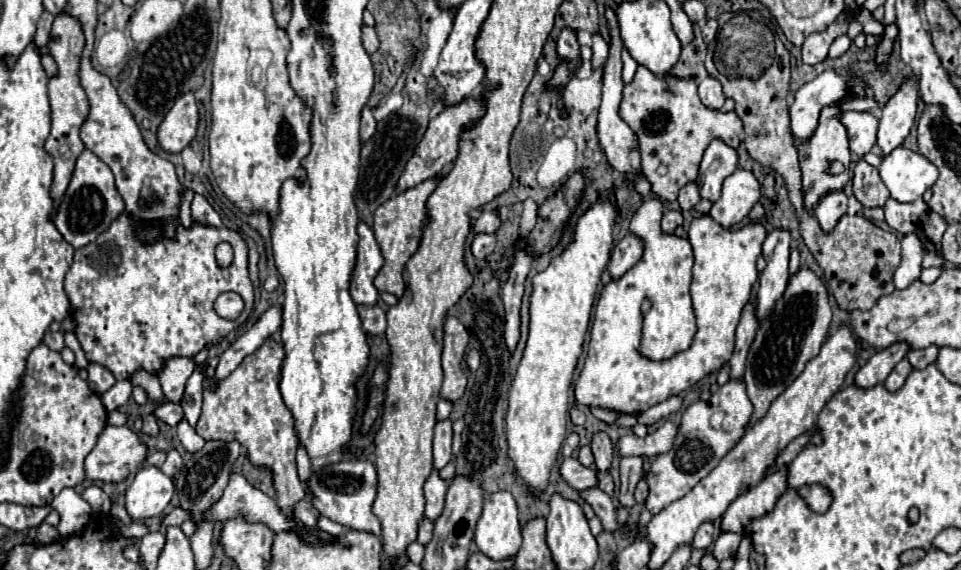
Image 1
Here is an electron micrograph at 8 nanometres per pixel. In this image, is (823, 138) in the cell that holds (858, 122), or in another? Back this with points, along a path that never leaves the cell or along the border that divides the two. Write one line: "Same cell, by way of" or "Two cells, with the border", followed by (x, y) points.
Two cells, with the border (843, 112), (841, 114), (840, 119), (842, 120), (844, 127), (846, 127), (846, 129), (848, 130), (849, 148), (851, 149), (851, 154), (853, 156)

